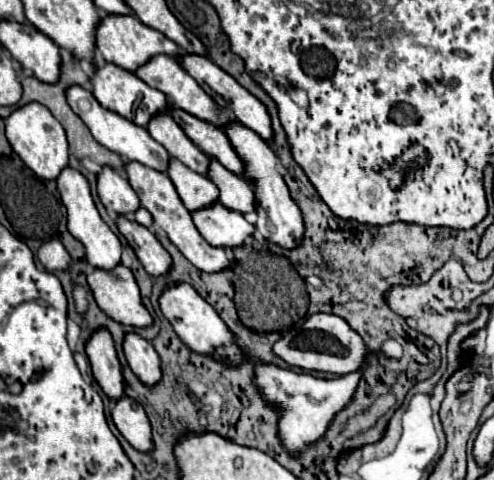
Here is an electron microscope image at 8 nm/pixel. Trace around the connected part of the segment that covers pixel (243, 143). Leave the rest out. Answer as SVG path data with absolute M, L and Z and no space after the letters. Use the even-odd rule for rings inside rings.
M233 123L233 125L225 127L225 133L227 133L229 141L233 143L233 147L237 149L239 157L247 165L245 179L255 187L255 195L257 195L257 223L255 223L255 227L257 227L257 231L269 243L275 243L283 249L299 247L299 243L303 243L305 223L303 223L303 215L301 215L297 203L289 195L289 189L283 181L283 177L275 169L275 151L241 123Z

